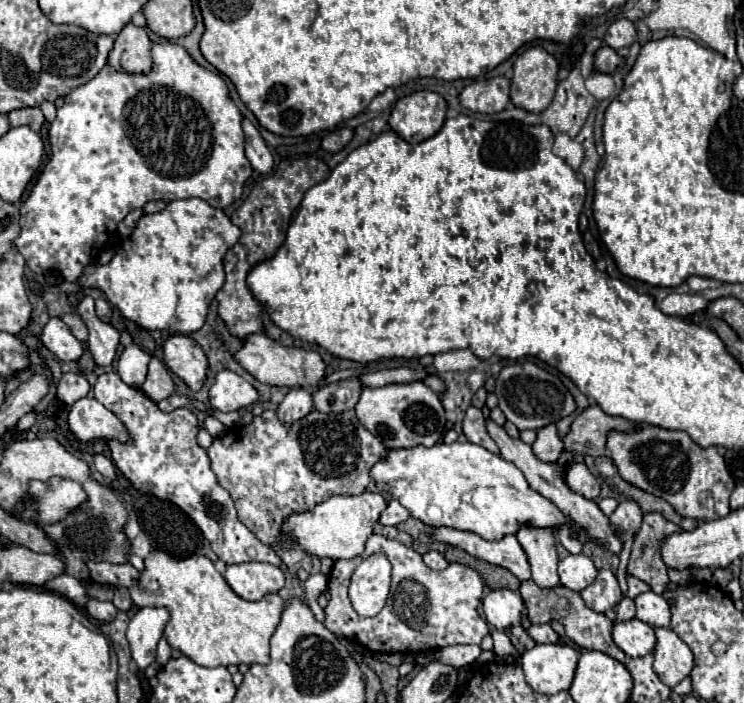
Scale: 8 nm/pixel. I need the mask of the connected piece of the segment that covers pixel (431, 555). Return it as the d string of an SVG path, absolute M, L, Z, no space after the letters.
M429 550L427 554L423 554L423 562L429 566L429 568L433 568L433 570L445 570L449 564L447 564L447 560L439 554L439 552L435 552L435 550Z

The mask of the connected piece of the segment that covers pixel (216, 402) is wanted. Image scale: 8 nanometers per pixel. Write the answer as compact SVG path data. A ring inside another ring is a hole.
M221 370L209 388L211 406L221 412L233 412L257 402L257 390L239 374L231 370Z

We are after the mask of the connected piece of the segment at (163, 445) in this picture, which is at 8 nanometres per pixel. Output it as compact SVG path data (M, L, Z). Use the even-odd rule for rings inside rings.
M117 372L99 374L91 386L95 400L99 400L107 410L111 410L125 426L129 440L119 442L115 438L107 440L115 466L121 474L143 494L153 494L159 500L177 504L187 512L193 522L201 528L203 536L209 540L213 552L225 564L241 562L269 562L281 566L281 558L269 550L259 538L239 522L235 504L229 492L217 482L217 476L211 470L209 456L205 448L197 444L197 434L201 424L189 408L177 408L173 412L161 412L151 398L147 398L139 388L127 386Z

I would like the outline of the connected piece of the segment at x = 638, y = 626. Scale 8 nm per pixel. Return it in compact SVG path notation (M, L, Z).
M637 618L627 622L615 622L613 640L629 658L641 658L653 654L657 642L653 628Z

